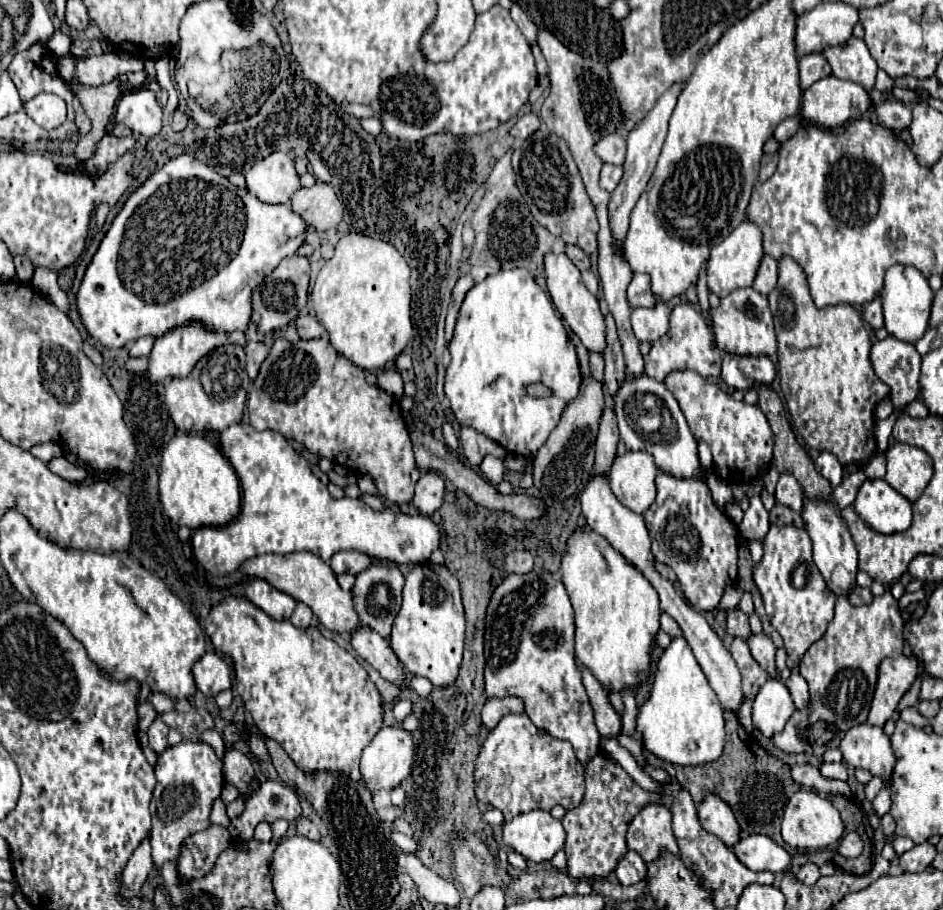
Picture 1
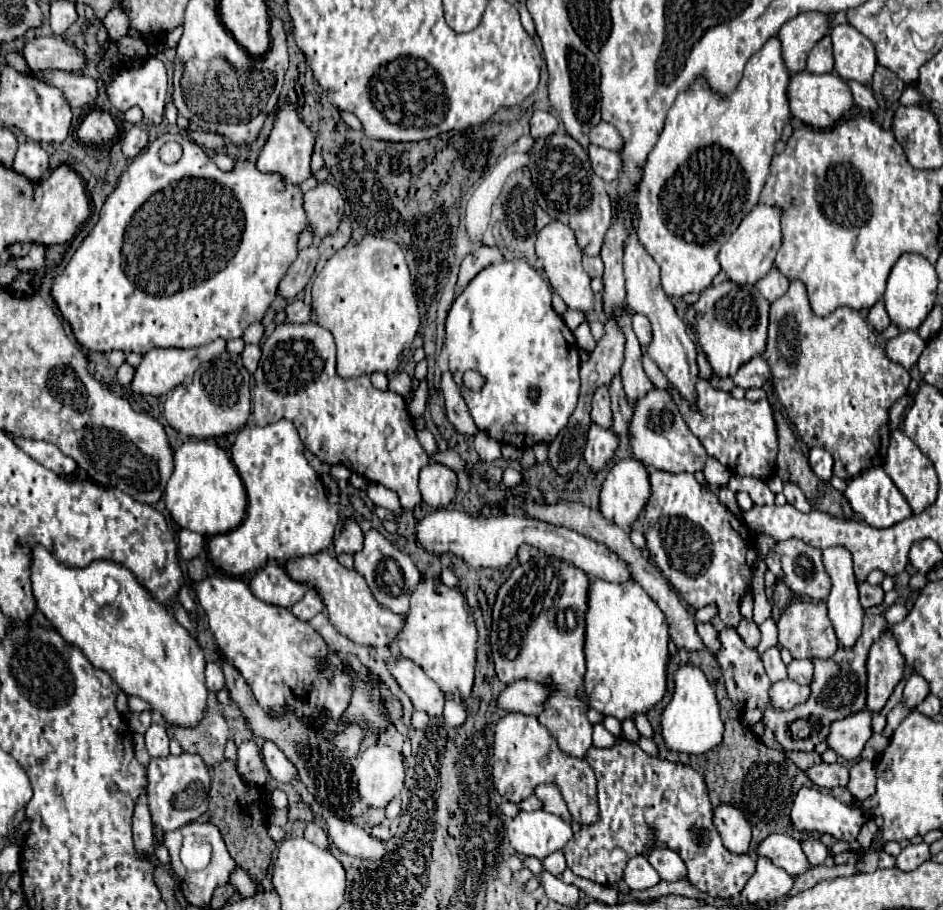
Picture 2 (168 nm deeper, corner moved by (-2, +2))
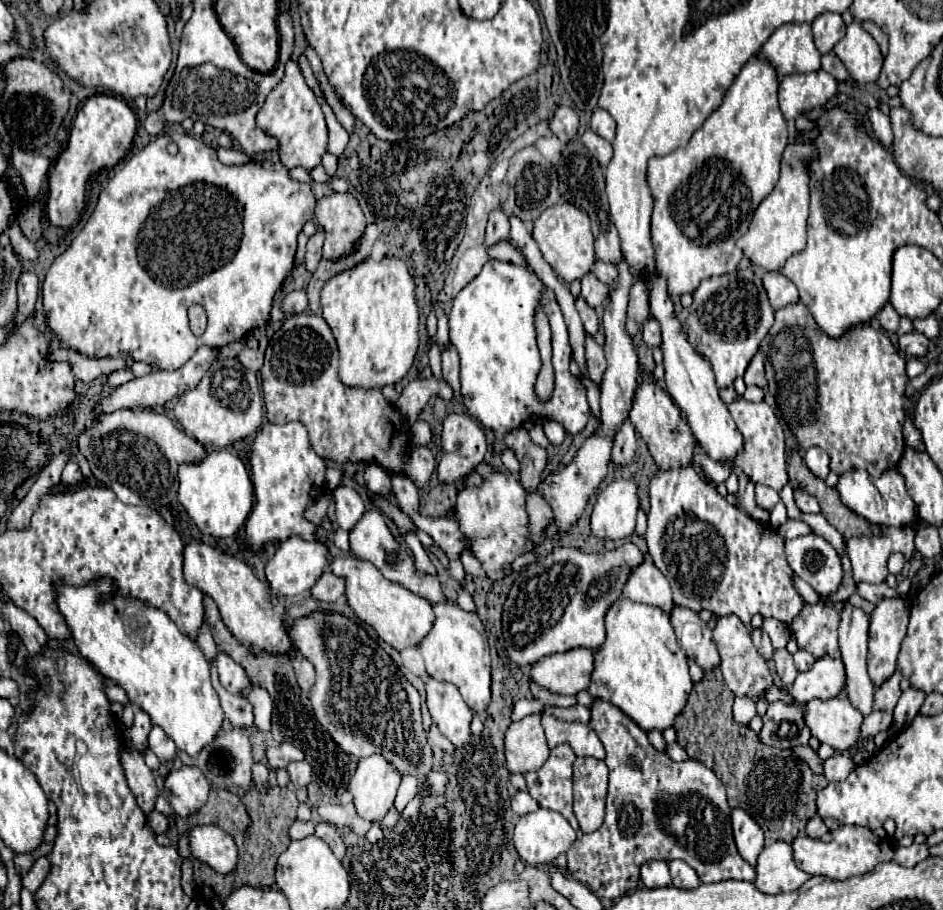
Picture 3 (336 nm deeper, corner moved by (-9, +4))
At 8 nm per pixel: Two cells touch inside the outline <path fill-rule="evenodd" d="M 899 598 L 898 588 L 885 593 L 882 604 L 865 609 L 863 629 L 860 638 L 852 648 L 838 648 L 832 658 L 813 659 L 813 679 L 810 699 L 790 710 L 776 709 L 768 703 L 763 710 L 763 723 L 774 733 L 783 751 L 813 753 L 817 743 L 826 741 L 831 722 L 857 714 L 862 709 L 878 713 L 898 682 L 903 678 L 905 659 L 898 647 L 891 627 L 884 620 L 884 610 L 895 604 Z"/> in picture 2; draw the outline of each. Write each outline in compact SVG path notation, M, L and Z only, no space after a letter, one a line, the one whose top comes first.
M898 588L885 593L882 604L865 609L863 629L860 638L852 648L838 648L832 658L826 660L813 659L813 679L811 683L810 699L803 704L798 704L790 710L776 709L768 703L763 710L763 723L767 729L774 733L776 741L783 751L803 751L813 753L817 743L826 741L831 722L841 720L857 714L866 708L866 660L870 646L880 638L882 631L888 628L884 620L884 610L895 604L899 598Z
M888 627L870 646L866 660L868 711L878 713L884 708L894 688L903 678L905 666L904 656L892 635L891 627Z

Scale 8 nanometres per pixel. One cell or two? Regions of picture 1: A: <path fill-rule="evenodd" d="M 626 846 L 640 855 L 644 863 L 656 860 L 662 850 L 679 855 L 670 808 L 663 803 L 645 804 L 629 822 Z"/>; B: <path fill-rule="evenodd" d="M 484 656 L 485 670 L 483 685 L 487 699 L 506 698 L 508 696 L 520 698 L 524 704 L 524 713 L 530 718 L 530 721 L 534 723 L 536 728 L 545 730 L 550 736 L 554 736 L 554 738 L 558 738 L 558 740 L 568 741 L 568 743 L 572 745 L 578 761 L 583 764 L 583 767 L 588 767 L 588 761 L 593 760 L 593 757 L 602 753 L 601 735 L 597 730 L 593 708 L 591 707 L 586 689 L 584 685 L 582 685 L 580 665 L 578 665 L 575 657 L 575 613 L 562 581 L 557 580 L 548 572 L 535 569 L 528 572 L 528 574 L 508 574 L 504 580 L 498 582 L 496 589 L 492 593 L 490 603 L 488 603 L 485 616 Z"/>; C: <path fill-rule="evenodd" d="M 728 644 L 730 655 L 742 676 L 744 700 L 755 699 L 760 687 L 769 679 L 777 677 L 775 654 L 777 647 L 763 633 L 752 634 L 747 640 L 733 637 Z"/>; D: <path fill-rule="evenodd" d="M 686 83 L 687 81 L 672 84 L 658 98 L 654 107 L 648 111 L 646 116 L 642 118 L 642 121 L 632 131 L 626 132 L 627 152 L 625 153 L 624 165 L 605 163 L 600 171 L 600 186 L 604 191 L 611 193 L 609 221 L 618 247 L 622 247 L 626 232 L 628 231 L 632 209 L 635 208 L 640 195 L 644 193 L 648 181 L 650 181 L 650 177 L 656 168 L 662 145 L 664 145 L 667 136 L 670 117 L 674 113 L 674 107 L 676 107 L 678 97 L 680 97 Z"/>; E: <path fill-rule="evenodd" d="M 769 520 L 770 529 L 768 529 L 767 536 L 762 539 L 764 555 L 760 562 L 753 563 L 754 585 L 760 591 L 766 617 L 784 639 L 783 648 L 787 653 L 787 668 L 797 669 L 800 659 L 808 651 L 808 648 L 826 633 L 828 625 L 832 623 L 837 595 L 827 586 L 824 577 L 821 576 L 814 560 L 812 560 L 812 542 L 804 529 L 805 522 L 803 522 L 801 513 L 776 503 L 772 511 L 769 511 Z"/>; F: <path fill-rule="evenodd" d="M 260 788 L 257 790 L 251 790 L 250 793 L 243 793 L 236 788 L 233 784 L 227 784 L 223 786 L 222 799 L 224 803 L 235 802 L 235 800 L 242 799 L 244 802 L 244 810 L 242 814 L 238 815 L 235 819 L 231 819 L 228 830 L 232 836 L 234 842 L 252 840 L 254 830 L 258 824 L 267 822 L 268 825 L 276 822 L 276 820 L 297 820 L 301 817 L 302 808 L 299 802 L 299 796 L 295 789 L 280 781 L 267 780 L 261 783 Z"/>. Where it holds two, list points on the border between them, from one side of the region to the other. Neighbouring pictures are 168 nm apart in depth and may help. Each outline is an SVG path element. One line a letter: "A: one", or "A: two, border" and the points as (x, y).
A: one
B: one
C: two, border (746, 640), (753, 659), (772, 677)
D: two, border (623, 165), (623, 175), (611, 193)
E: two, border (771, 525), (793, 524), (803, 529)
F: one

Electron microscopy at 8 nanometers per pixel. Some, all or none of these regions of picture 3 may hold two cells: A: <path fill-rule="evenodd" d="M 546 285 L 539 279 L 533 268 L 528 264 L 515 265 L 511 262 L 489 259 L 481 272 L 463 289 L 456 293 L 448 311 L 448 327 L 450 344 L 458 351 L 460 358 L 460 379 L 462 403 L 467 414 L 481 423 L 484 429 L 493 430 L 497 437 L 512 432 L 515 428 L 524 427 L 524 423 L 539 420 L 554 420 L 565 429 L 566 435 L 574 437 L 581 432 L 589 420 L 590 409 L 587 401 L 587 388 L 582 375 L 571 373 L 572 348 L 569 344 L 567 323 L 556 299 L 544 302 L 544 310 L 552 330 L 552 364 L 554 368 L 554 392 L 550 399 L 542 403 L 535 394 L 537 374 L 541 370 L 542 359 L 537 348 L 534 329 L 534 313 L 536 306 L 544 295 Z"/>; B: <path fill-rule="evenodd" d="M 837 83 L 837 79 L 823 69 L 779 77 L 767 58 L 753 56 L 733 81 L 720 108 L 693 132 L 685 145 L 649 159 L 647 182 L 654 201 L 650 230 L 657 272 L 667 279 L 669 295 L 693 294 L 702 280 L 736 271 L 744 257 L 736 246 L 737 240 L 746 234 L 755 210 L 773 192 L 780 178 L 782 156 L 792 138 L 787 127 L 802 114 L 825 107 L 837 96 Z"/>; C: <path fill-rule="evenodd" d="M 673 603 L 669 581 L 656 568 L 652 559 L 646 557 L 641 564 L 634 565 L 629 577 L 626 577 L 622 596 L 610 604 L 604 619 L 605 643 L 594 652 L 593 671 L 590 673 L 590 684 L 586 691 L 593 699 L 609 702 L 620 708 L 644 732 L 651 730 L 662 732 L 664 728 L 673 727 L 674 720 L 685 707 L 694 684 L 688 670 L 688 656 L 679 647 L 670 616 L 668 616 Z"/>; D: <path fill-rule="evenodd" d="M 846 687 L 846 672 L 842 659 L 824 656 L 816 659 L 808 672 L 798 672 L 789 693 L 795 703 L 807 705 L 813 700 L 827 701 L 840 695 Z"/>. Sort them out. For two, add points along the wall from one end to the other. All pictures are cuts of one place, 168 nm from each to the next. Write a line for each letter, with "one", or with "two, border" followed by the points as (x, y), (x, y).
A: one
B: two, border (780, 77), (777, 91), (778, 106), (782, 115), (790, 124)
C: two, border (622, 595), (632, 601), (657, 605), (667, 613)
D: one

